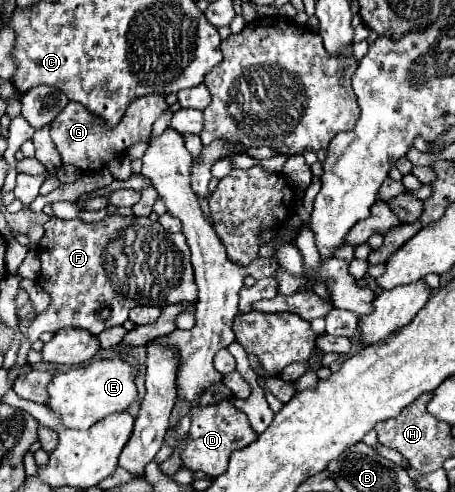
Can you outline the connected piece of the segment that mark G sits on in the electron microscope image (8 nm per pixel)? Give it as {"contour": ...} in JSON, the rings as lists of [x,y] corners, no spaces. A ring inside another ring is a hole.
{"contour":[[[158,95],[140,97],[138,101],[132,101],[128,105],[122,121],[118,125],[110,127],[102,119],[95,117],[90,111],[86,111],[84,105],[70,101],[62,109],[62,113],[58,113],[58,117],[50,123],[50,135],[52,135],[52,141],[54,141],[60,157],[62,157],[62,163],[72,163],[82,171],[98,171],[110,159],[124,155],[124,151],[130,145],[140,143],[140,141],[148,141],[154,121],[160,117],[160,113],[166,107],[168,105],[166,105],[164,97],[158,97]]]}

